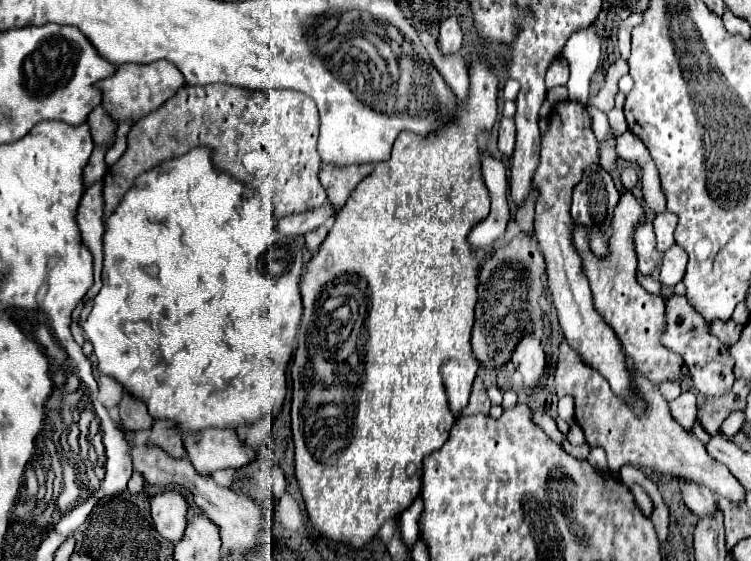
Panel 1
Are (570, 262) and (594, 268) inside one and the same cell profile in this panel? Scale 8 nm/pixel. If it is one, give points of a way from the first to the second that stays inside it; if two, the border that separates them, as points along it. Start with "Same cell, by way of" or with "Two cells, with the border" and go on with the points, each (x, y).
Two cells, with the border (573, 224), (571, 234), (572, 245), (580, 254), (583, 268)

